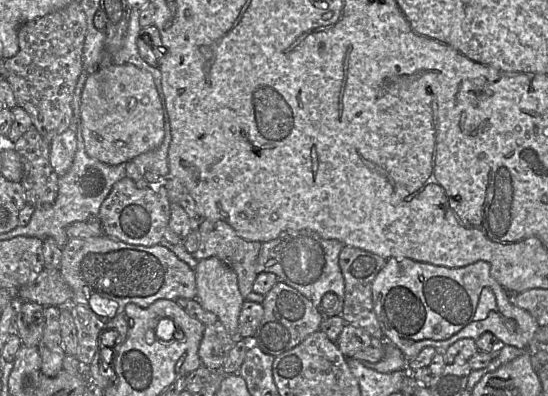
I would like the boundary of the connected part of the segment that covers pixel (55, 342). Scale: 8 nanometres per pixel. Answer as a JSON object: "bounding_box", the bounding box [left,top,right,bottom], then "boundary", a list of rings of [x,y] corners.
{"bounding_box":[37,306,66,377],"boundary":[[[46,306],[44,310],[45,325],[42,337],[37,346],[41,358],[41,373],[55,377],[63,370],[63,359],[66,355],[59,325],[61,307]]]}

